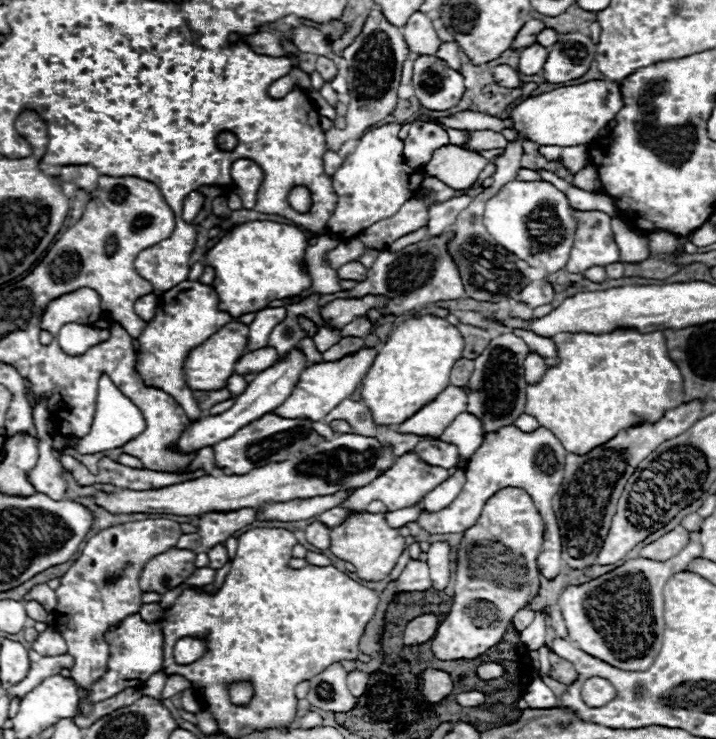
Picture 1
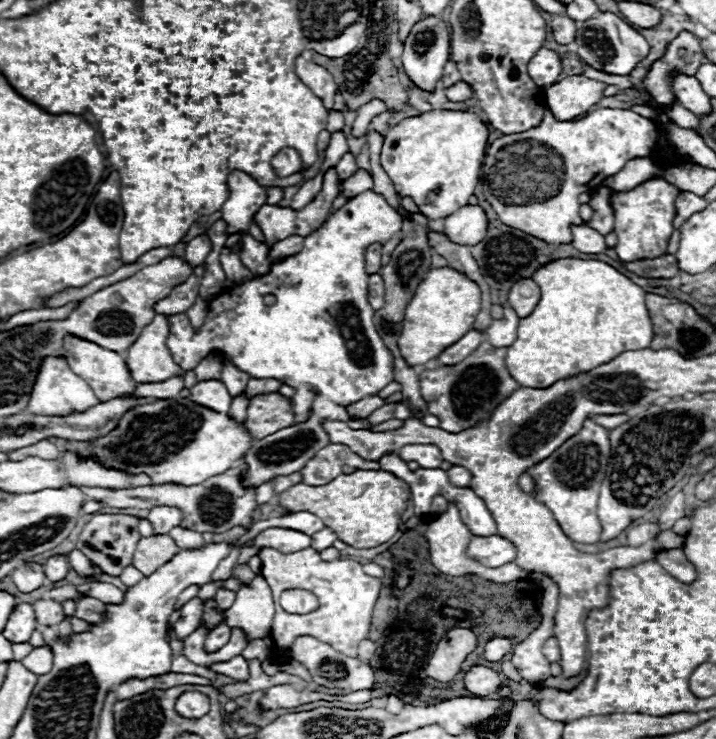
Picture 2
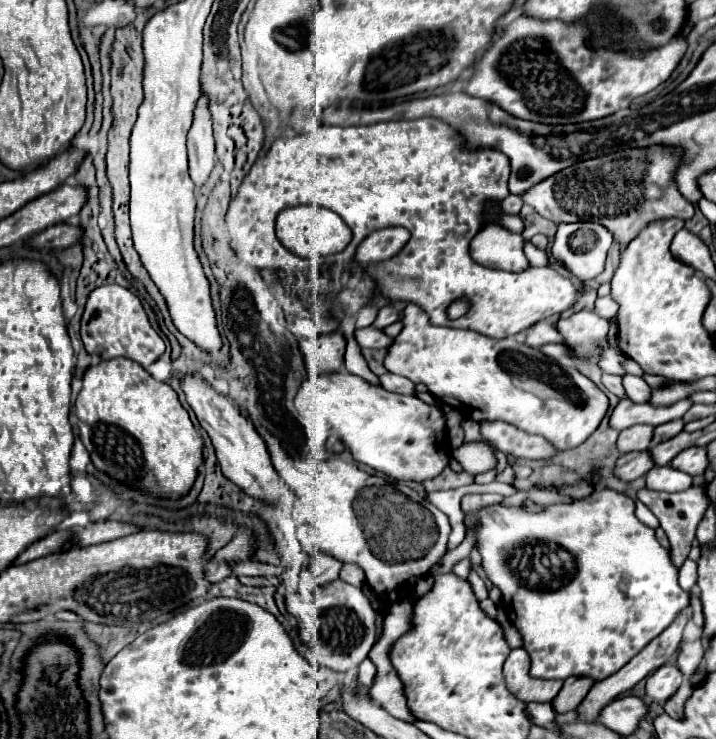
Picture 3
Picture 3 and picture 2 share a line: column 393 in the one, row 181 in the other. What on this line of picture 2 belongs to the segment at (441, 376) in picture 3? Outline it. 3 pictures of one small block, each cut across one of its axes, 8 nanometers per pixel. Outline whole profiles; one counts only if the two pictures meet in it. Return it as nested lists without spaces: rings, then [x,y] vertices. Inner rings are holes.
[[[358,170],[352,178],[346,178],[344,182],[340,182],[340,190],[350,198],[354,198],[366,190],[372,190],[372,186],[374,186],[372,176],[366,170]]]

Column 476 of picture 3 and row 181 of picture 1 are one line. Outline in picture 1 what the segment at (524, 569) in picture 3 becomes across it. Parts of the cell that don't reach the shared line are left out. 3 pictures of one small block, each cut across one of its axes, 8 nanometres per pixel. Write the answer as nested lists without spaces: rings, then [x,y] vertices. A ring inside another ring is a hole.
[[[514,180],[502,186],[502,190],[494,198],[490,198],[490,202],[486,202],[484,226],[500,246],[504,246],[530,266],[544,268],[548,274],[552,274],[566,266],[570,250],[574,246],[578,222],[572,216],[572,206],[566,194],[562,194],[554,184],[544,180]]]

